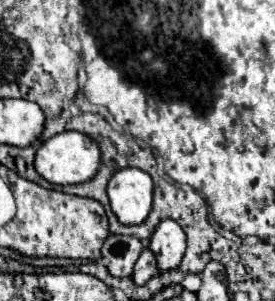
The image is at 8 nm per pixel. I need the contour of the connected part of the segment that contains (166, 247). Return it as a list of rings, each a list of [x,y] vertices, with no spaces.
[[[172,219],[160,221],[150,237],[150,251],[156,255],[158,271],[164,273],[176,269],[182,261],[184,249],[186,249],[186,235],[182,227]]]

